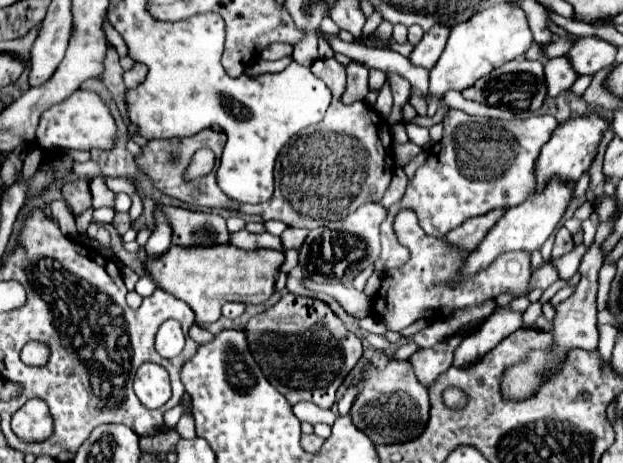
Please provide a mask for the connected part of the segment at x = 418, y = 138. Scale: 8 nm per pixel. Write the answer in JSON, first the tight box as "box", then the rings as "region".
{"box":[405,122,429,146],"region":[[[405,122],[405,130],[407,130],[409,140],[415,142],[417,146],[425,146],[425,144],[429,144],[429,128],[425,128],[425,126],[417,126],[417,124],[411,124],[411,122]]]}

